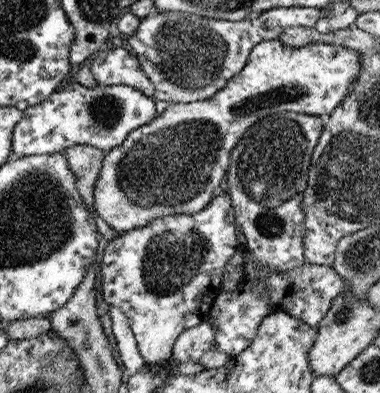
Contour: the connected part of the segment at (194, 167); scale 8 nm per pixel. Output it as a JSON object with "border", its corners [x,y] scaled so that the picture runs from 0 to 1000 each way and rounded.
{"border":[[[734,99],[674,112],[639,178],[613,193],[587,229],[561,239],[550,254],[450,265],[429,288],[413,290],[392,318],[350,331],[313,372],[276,389],[247,473],[253,545],[287,580],[318,595],[376,580],[403,555],[513,545],[534,534],[576,486],[613,379],[679,303],[734,282],[861,298],[892,265],[903,265],[913,239],[929,229],[945,204],[945,178],[950,135],[908,115],[837,107],[761,120]]]}

